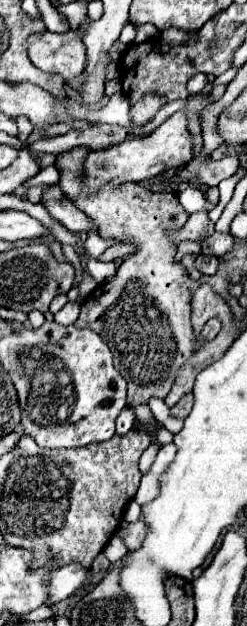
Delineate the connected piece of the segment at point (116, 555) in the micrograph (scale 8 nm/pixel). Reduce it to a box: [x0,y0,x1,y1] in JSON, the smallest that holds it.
[104,536,126,564]

